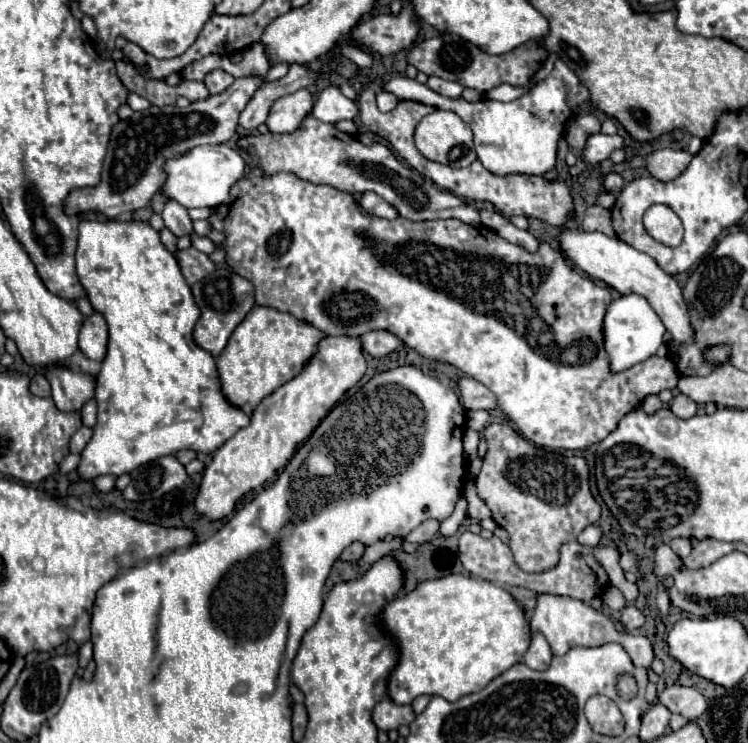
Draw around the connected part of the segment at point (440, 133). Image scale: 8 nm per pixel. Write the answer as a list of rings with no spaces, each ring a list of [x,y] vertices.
[[[437,109],[431,115],[425,115],[415,129],[415,145],[419,153],[429,161],[437,161],[449,167],[469,167],[477,159],[477,153],[473,149],[473,133],[469,125],[453,111]]]

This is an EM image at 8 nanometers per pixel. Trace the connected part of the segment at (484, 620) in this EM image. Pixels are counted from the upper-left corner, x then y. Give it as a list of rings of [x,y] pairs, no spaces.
[[[447,575],[419,583],[411,593],[387,603],[381,623],[399,641],[399,663],[389,677],[387,691],[399,705],[407,705],[419,695],[439,695],[447,701],[457,701],[463,695],[481,691],[491,679],[523,659],[533,635],[523,607],[507,589],[467,575]]]

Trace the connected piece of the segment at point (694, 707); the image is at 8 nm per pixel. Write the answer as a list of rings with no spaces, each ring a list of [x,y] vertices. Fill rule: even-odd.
[[[671,685],[659,693],[659,703],[663,703],[671,713],[679,713],[685,719],[697,719],[705,713],[707,701],[695,687]]]

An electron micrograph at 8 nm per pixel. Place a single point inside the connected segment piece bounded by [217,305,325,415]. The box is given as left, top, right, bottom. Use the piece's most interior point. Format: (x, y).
(269, 348)

